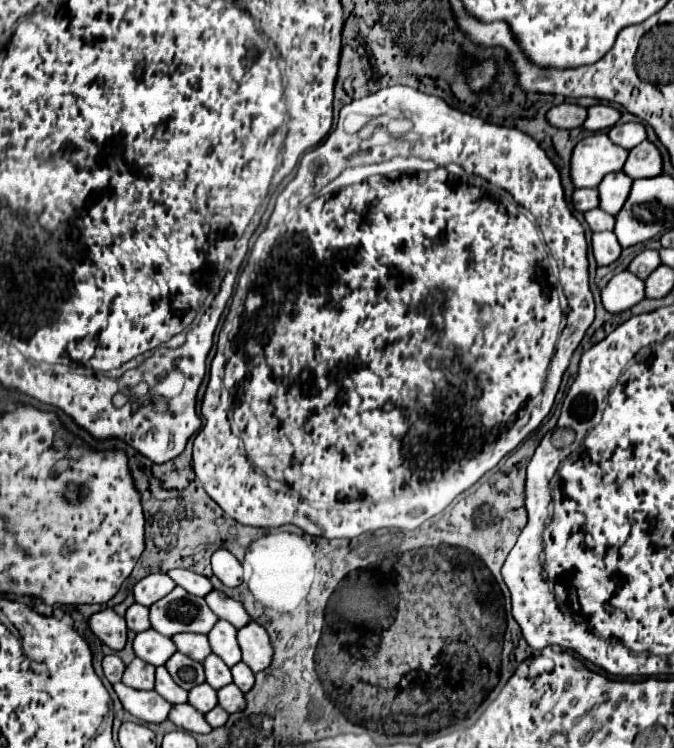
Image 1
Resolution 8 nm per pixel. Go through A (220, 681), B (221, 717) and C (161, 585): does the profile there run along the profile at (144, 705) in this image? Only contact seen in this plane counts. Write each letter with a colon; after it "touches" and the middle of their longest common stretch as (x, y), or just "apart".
A: apart
B: apart
C: apart

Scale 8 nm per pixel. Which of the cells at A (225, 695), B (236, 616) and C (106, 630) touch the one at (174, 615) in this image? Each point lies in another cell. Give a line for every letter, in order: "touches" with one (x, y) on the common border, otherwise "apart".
A: apart
B: touches (210, 609)
C: apart

